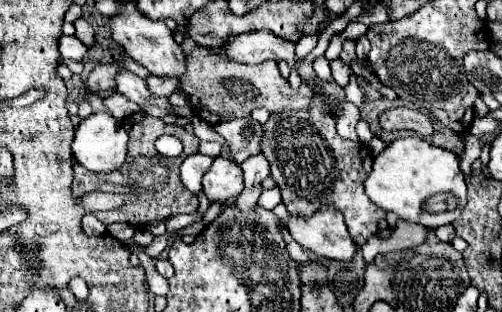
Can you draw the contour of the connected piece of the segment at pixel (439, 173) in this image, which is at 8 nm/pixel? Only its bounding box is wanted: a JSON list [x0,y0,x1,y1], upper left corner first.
[366,137,466,229]

